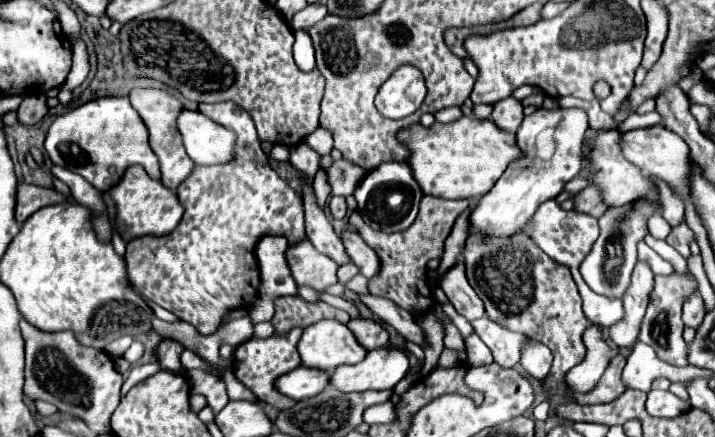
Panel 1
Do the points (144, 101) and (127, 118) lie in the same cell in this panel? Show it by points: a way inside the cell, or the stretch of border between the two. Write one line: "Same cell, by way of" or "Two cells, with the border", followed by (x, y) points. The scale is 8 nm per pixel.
Two cells, with the border (128, 97), (131, 105), (135, 108), (135, 111), (137, 111), (147, 128), (149, 145), (155, 152), (160, 165), (160, 180)

